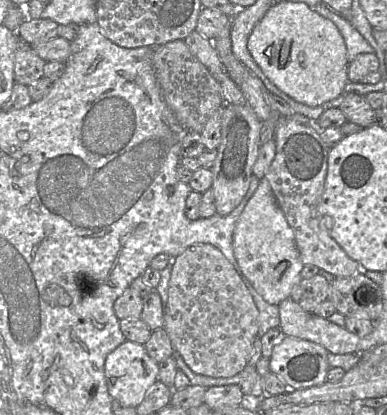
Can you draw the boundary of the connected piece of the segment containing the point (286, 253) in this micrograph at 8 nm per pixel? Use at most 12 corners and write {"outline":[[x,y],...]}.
{"outline":[[260,179],[233,254],[272,305],[303,279],[294,231]]}

